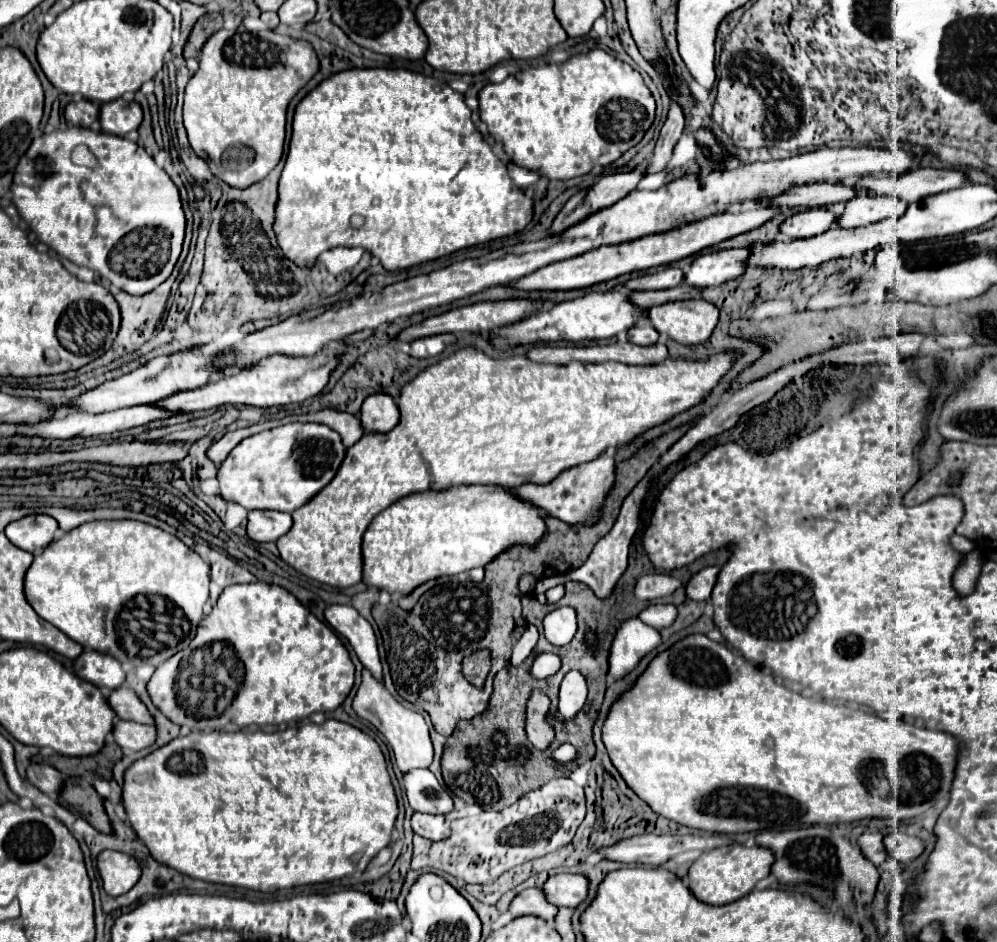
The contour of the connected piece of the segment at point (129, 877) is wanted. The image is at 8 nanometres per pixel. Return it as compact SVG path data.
M104 850L98 855L97 868L104 882L104 890L110 896L120 896L138 882L141 872L135 873L138 870L135 864L137 861L132 856L117 851Z

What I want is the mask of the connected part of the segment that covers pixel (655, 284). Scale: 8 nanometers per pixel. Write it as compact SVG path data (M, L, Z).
M664 268L664 270L654 270L648 274L642 274L638 278L626 280L620 288L630 290L630 292L642 292L642 290L664 290L664 288L674 288L682 284L682 270L678 268Z

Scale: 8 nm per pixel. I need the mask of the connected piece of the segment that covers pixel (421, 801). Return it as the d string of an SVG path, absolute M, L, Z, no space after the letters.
M416 770L404 774L404 788L406 788L406 798L414 812L436 816L454 810L452 796L430 770Z

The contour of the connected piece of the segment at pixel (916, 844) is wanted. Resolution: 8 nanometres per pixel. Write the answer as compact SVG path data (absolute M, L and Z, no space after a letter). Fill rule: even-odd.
M894 830L886 836L886 848L888 848L890 856L894 856L896 860L900 860L904 864L916 860L924 852L924 844L920 838L908 836L900 830Z

